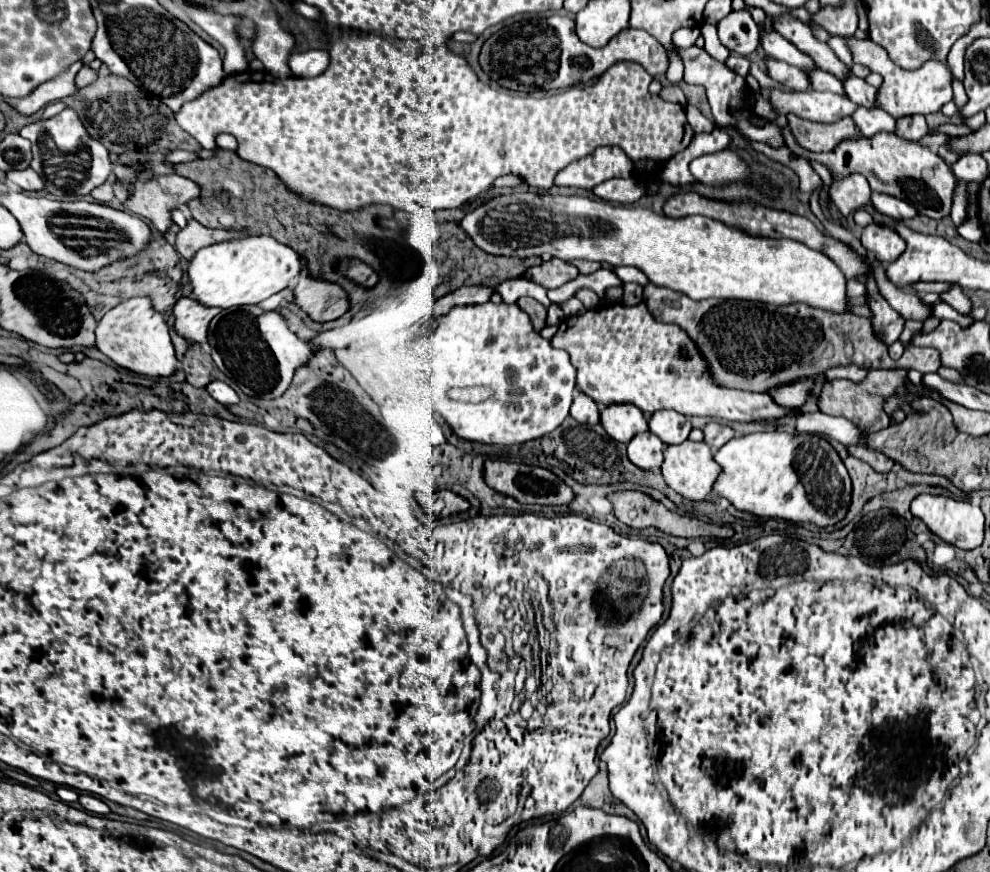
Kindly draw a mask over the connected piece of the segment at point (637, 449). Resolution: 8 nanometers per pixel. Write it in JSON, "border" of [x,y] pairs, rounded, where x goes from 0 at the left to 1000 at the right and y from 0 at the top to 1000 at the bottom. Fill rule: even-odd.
{"border":[[[647,495],[637,502],[633,509],[633,523],[641,534],[647,534],[649,539],[666,539],[670,530],[670,507],[658,495]]]}

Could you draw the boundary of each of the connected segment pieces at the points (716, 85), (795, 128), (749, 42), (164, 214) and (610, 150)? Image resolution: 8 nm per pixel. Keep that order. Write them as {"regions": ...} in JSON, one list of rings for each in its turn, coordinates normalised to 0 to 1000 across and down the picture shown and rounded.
{"regions":[[[[700,52],[694,56],[685,54],[682,54],[682,56],[691,72],[690,92],[698,97],[707,96],[712,100],[718,130],[725,144],[740,144],[751,156],[755,156],[755,158],[759,158],[763,163],[773,163],[779,170],[791,170],[793,167],[793,158],[791,158],[789,144],[783,144],[783,142],[777,140],[773,147],[763,147],[757,140],[759,124],[757,124],[757,115],[754,112],[755,103],[751,88],[742,85],[733,73],[720,68],[711,55]]],[[[795,133],[795,138],[807,167],[819,174],[841,174],[852,161],[868,156],[868,147],[860,133],[843,142],[825,142],[803,133]]],[[[740,11],[736,18],[726,23],[726,46],[738,60],[755,64],[767,50],[767,30],[761,25],[755,11]]],[[[181,200],[169,204],[153,204],[148,209],[136,211],[136,222],[130,225],[126,239],[142,250],[155,255],[161,266],[167,266],[173,259],[173,239],[181,239],[191,229],[199,227],[203,216]]],[[[605,167],[597,177],[577,186],[561,202],[563,213],[597,218],[615,204],[637,204],[639,186],[625,167]]]]}

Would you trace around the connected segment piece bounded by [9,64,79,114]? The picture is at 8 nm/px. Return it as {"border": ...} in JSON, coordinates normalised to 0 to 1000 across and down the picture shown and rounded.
{"border":[[[74,73],[68,83],[64,83],[60,89],[45,94],[43,99],[39,99],[37,103],[33,103],[31,110],[27,112],[19,112],[15,117],[9,117],[13,124],[17,124],[21,131],[33,131],[31,126],[37,126],[41,122],[47,122],[49,117],[58,117],[70,108],[78,106],[76,99],[76,85],[80,80],[80,73]]]}

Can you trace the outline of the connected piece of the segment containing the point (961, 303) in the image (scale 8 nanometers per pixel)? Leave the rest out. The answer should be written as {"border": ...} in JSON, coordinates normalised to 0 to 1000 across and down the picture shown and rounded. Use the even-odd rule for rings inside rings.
{"border":[[[963,328],[957,337],[951,337],[951,344],[955,344],[957,349],[961,349],[965,356],[969,356],[971,360],[979,360],[979,356],[981,356],[981,346],[979,346],[979,342],[971,335],[971,328]]]}

